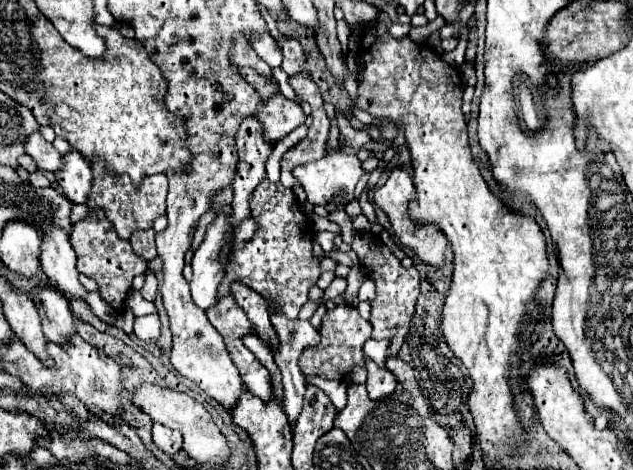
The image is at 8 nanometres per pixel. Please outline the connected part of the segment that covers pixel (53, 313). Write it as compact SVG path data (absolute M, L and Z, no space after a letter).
M52 287L34 289L32 299L42 317L44 335L48 337L48 341L52 341L60 347L66 347L70 343L70 339L78 335L76 319L68 307L68 299L64 295L56 295L56 291L52 291Z

